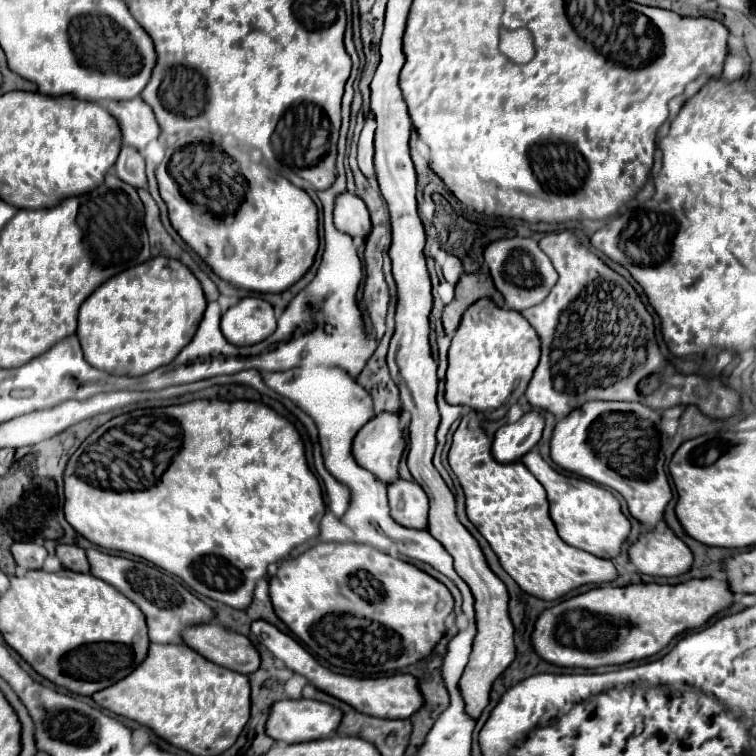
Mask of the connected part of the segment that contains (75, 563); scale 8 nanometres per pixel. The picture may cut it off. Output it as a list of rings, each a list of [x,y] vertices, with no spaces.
[[[59,544],[57,546],[57,556],[65,564],[65,568],[73,572],[89,572],[89,562],[85,556],[85,550],[79,546],[69,546],[69,544]]]

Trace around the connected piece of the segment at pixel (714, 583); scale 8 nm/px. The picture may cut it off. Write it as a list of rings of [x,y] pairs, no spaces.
[[[715,578],[687,580],[683,584],[601,586],[547,608],[535,622],[531,642],[543,660],[557,666],[627,664],[661,652],[675,636],[687,630],[701,628],[711,616],[727,610],[733,598],[729,582]]]

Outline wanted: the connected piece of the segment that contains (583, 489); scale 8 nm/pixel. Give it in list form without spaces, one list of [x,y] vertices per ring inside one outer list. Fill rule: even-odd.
[[[531,450],[531,454],[525,454],[521,458],[521,462],[535,474],[535,478],[543,484],[545,492],[547,492],[547,500],[549,500],[549,514],[551,520],[555,522],[555,528],[559,532],[559,536],[575,546],[581,548],[585,552],[591,552],[593,556],[599,558],[615,558],[621,550],[621,544],[625,542],[631,524],[629,520],[623,516],[619,500],[605,490],[599,484],[587,482],[583,478],[575,478],[575,476],[565,476],[561,472],[555,472],[541,456],[537,450]]]

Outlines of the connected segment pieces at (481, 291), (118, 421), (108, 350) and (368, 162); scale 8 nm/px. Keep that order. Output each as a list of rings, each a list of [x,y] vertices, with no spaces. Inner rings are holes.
[[[481,268],[475,274],[463,274],[459,278],[459,284],[455,288],[455,298],[445,306],[443,312],[443,328],[449,336],[455,334],[463,312],[477,302],[479,298],[491,298],[497,306],[503,306],[503,296],[499,294],[499,290],[493,284],[493,278],[489,274],[487,268]]]
[[[196,399],[187,404],[179,404],[179,406],[133,410],[97,428],[69,458],[69,464],[65,468],[65,508],[63,510],[65,510],[67,522],[89,542],[101,548],[141,556],[153,562],[155,566],[183,578],[195,592],[201,592],[203,596],[209,596],[213,600],[219,600],[223,604],[243,610],[251,604],[253,588],[257,580],[261,580],[267,574],[267,566],[287,556],[291,548],[319,534],[319,522],[325,514],[325,504],[323,504],[319,480],[313,476],[313,472],[307,466],[301,436],[287,418],[279,416],[273,408],[263,406],[259,402]]]
[[[155,256],[103,282],[79,308],[77,336],[85,360],[117,376],[143,376],[169,364],[193,338],[207,300],[199,280],[179,260]]]
[[[369,114],[359,138],[359,168],[367,178],[375,174],[373,172],[373,136],[375,136],[375,116]]]

